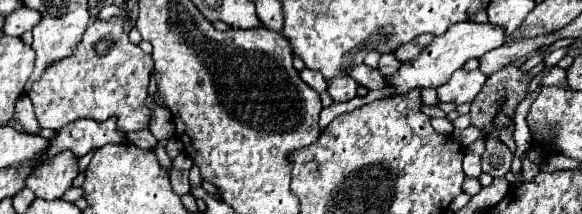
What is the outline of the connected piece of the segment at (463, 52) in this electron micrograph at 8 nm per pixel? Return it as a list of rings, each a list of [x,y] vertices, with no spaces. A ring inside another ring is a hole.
[[[470,21],[452,25],[442,37],[434,37],[434,41],[418,57],[410,59],[410,61],[404,61],[396,73],[388,75],[386,85],[392,87],[396,91],[396,95],[406,95],[414,87],[418,87],[418,89],[434,87],[436,89],[436,87],[444,85],[450,79],[450,75],[456,69],[460,69],[468,59],[482,57],[484,53],[500,47],[502,43],[504,43],[502,29],[496,29],[496,25],[470,23]]]

